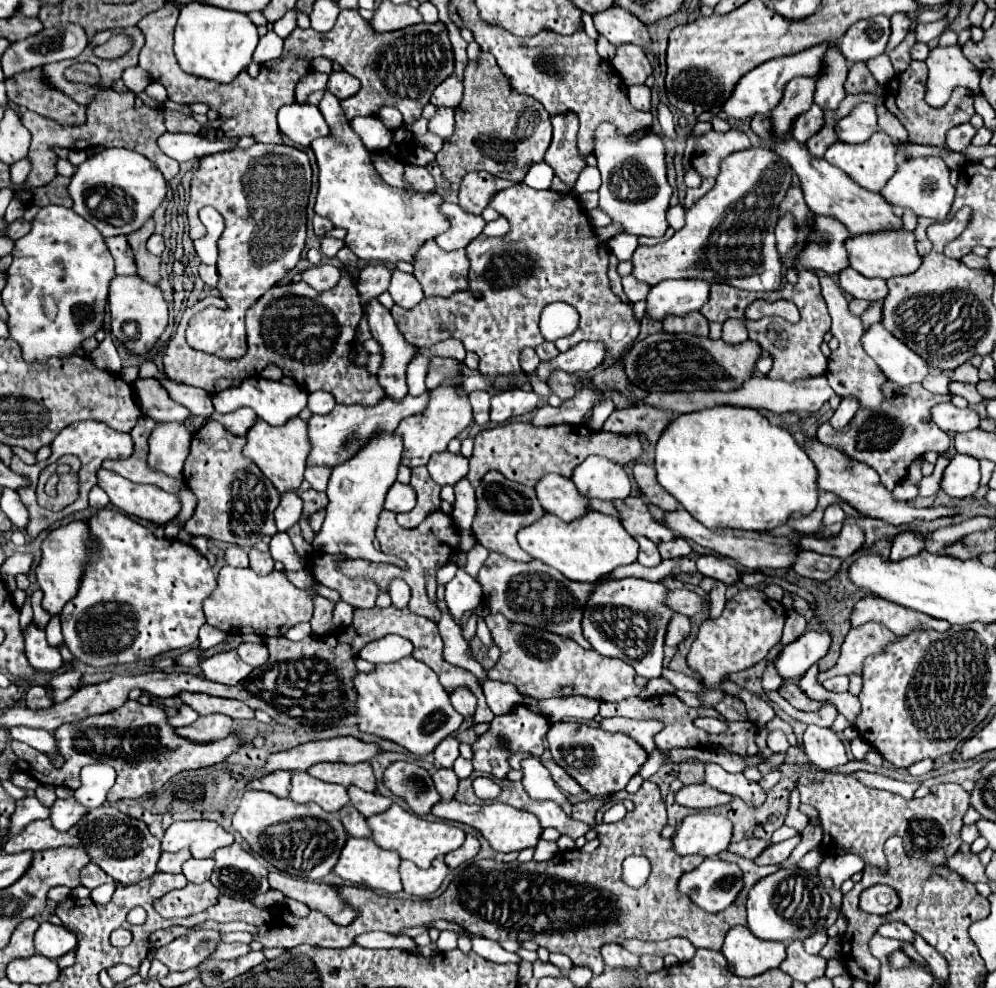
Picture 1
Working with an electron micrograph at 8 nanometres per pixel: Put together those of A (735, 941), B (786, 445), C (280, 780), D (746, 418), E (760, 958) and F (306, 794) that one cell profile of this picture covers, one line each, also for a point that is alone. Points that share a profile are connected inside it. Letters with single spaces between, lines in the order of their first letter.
A E
B D
C
F

